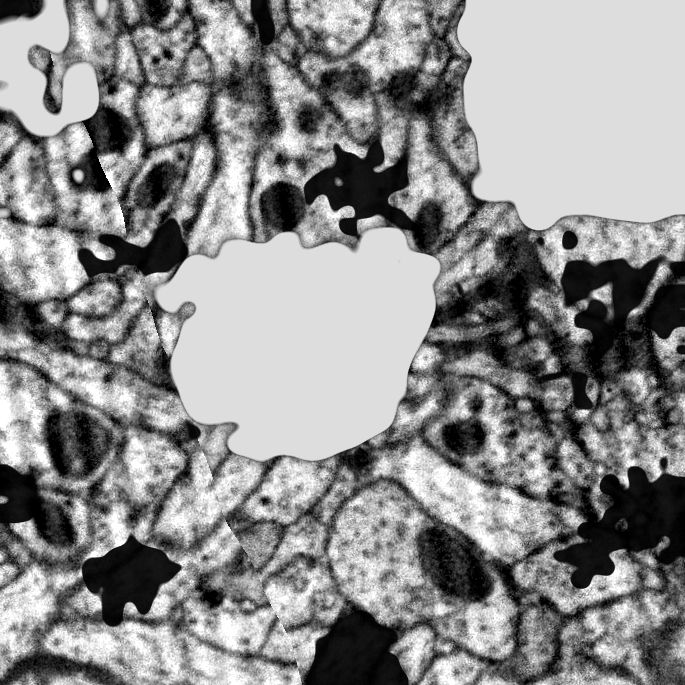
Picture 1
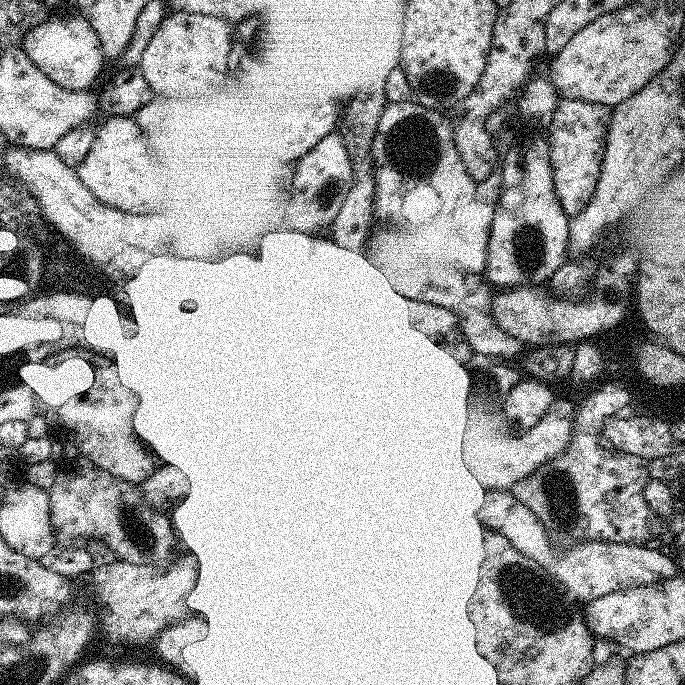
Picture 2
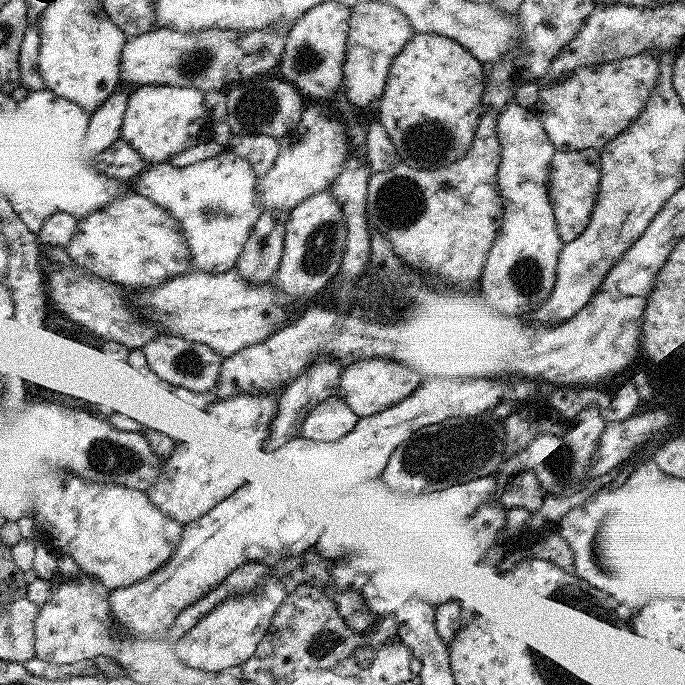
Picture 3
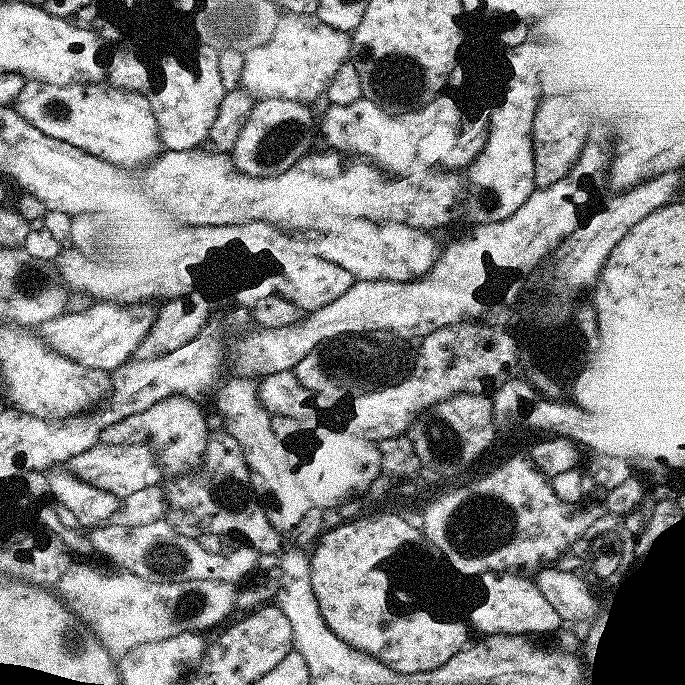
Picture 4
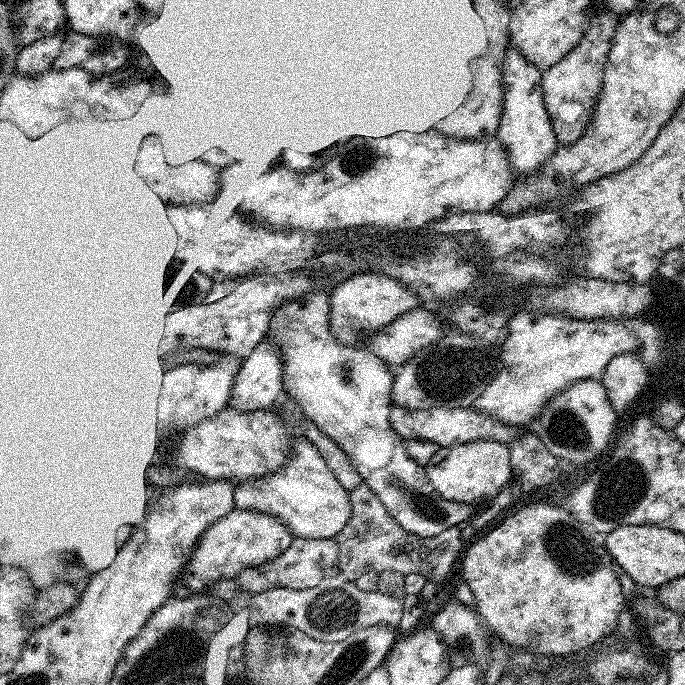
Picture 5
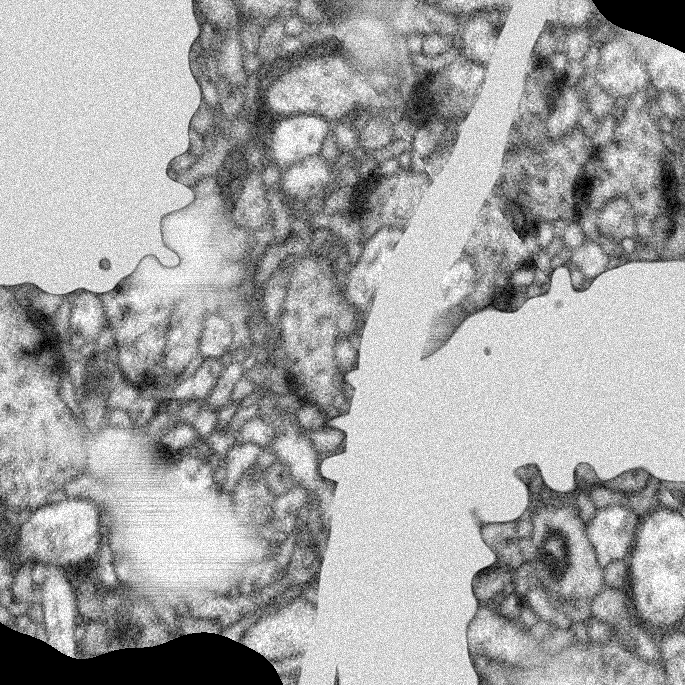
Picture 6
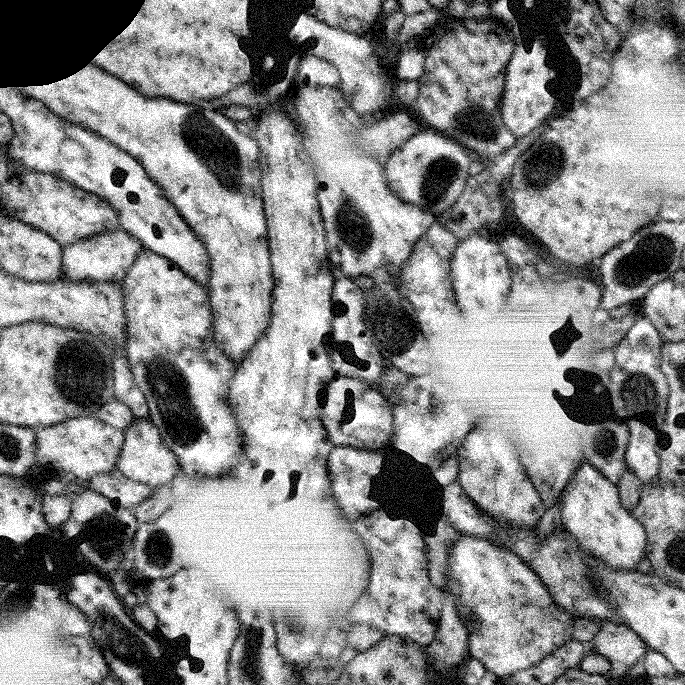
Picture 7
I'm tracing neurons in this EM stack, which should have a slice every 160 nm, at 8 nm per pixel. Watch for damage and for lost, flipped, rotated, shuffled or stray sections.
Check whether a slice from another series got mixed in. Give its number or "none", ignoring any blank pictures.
6

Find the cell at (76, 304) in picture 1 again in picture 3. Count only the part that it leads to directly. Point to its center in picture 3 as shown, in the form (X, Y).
(197, 367)

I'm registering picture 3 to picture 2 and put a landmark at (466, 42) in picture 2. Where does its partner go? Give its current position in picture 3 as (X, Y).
(444, 97)

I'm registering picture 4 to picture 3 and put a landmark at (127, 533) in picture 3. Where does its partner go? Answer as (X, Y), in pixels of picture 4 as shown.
(34, 360)

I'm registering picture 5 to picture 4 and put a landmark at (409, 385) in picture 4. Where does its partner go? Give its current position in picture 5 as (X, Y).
(514, 374)

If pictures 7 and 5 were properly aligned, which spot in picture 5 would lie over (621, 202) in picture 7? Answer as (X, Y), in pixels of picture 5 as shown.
(522, 619)

